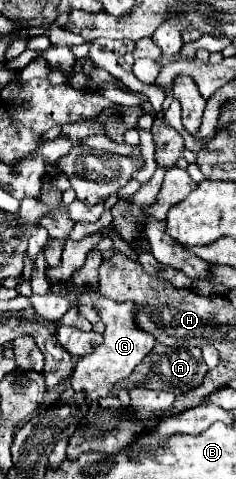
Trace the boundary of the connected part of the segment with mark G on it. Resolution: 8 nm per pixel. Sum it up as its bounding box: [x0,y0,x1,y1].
[71,296,155,402]

